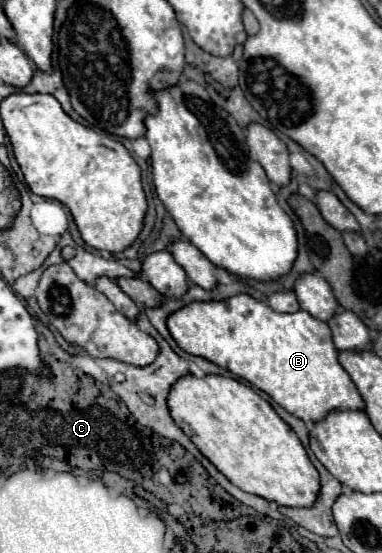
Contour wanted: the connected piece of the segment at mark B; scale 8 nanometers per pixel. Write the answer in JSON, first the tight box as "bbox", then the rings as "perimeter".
{"bbox":[167,293,363,425],"perimeter":[[[239,293],[227,297],[225,301],[193,301],[169,315],[167,327],[183,351],[205,357],[215,365],[229,369],[233,375],[247,379],[253,387],[265,391],[285,411],[301,417],[309,425],[325,417],[331,409],[363,409],[355,383],[337,361],[337,349],[329,337],[329,327],[303,309],[295,313],[277,313],[259,299]]]}

